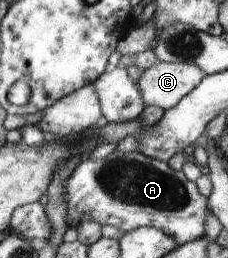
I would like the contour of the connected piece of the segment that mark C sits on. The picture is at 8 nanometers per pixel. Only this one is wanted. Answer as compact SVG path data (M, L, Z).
M160 62L145 69L137 82L145 105L173 108L206 77L198 65L186 62Z

